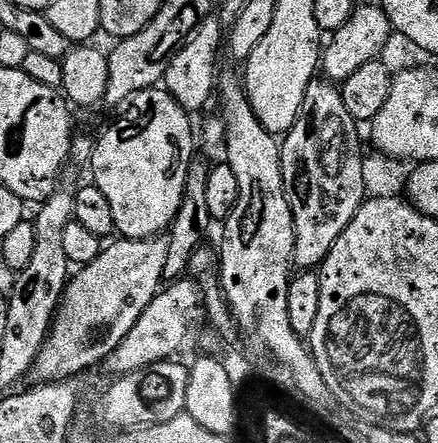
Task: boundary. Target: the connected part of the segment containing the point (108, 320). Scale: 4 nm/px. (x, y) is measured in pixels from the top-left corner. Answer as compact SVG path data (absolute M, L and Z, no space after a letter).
M157 236L144 241L126 238L112 244L109 250L101 249L98 260L83 267L64 289L64 301L32 366L31 377L37 378L37 383L66 382L80 376L76 374L94 369L99 362L107 363L118 344L130 336L142 312L161 293L166 282L168 238Z

